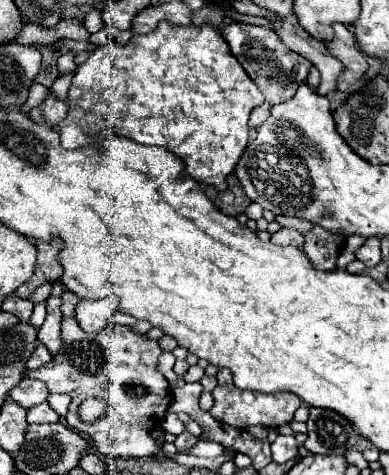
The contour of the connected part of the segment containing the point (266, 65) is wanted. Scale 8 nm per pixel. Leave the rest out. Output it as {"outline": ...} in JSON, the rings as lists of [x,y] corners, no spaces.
{"outline":[[[233,21],[233,23],[225,25],[221,29],[221,33],[227,39],[227,43],[231,47],[231,53],[237,57],[237,61],[243,65],[247,75],[259,85],[259,89],[265,95],[265,103],[261,107],[253,109],[251,119],[249,119],[251,127],[259,127],[267,119],[273,105],[277,105],[281,101],[287,101],[287,99],[291,99],[295,95],[293,87],[297,87],[297,79],[299,81],[307,79],[307,71],[309,71],[311,63],[305,57],[291,51],[281,41],[281,37],[271,29],[249,25],[249,23],[243,23],[243,21]]]}

